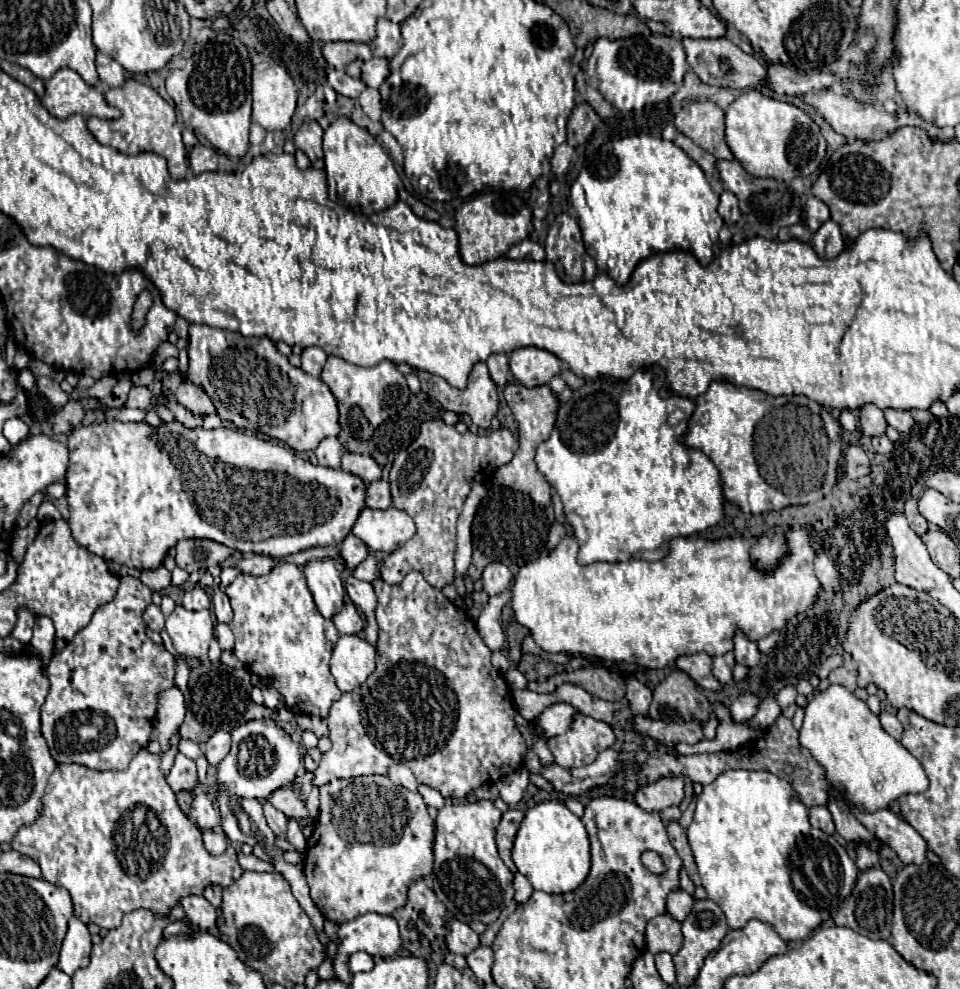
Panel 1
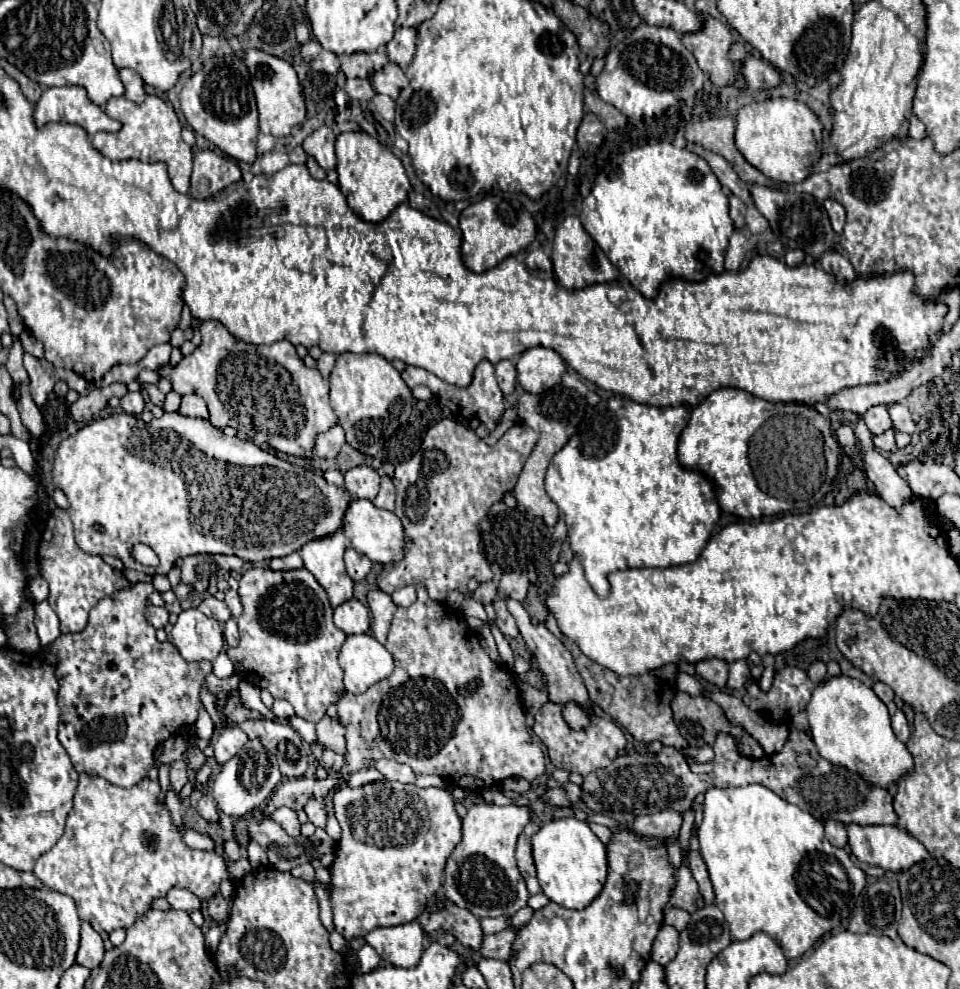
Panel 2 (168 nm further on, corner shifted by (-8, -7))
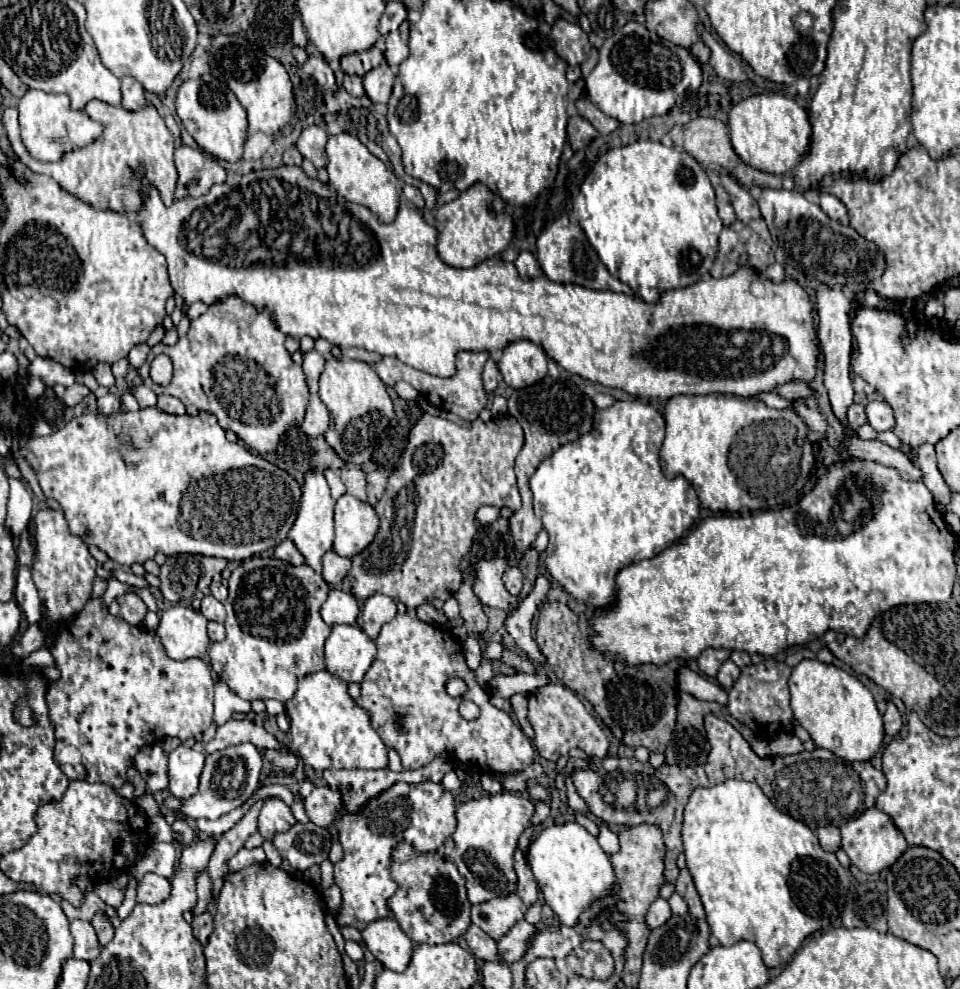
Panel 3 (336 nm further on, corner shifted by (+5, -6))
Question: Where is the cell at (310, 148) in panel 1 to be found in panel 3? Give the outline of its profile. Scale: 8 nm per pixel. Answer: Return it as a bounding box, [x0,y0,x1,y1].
[296,126,328,168]

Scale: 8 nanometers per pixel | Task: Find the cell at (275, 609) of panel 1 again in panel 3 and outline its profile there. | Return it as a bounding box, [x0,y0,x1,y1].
[210,556,330,702]

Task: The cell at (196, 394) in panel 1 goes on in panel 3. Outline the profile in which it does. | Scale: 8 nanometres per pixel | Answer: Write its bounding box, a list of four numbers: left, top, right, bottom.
[156,394,184,414]

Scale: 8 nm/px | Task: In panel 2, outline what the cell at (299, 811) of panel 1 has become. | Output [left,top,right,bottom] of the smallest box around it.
[303,799,327,827]

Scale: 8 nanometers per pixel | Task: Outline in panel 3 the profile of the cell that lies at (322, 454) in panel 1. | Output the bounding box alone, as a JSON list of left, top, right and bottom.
[302,390,330,438]

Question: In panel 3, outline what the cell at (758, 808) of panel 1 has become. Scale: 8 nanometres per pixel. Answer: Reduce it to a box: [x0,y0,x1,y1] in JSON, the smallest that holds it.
[682,780,850,968]

